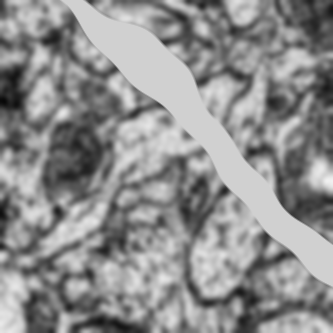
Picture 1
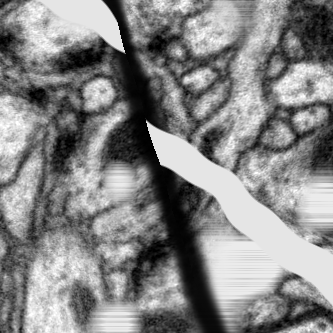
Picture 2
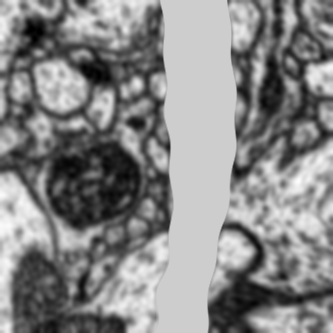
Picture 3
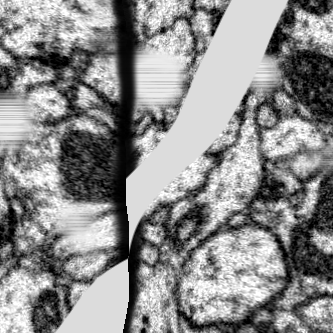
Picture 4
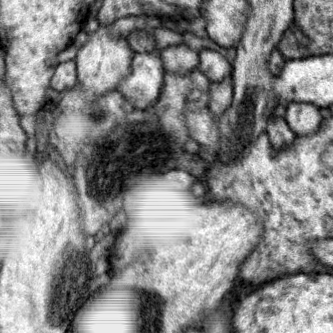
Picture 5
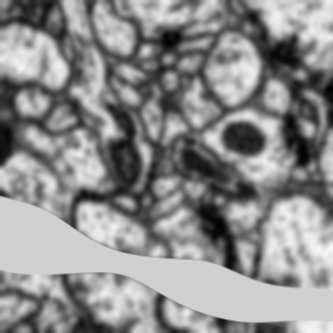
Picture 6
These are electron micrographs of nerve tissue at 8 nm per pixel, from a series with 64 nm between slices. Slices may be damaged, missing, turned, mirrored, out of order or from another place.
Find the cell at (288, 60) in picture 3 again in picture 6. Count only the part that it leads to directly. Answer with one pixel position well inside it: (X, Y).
(66, 46)

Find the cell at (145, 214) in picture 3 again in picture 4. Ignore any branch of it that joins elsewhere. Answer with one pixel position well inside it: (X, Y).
(151, 233)

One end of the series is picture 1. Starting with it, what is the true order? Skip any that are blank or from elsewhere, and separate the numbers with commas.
1, 4, 2, 6, 5, 3

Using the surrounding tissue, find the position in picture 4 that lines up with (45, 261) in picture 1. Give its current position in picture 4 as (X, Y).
(55, 266)

